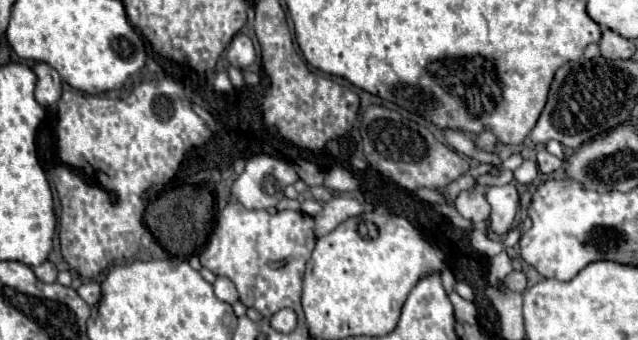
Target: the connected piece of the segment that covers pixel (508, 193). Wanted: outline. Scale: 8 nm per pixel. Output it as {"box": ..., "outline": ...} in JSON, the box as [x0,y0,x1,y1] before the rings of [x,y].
{"box":[487,184,519,236],"outline":[[[513,184],[505,186],[491,186],[487,192],[487,202],[491,206],[489,228],[497,236],[505,236],[511,230],[513,218],[519,206],[519,194]]]}

